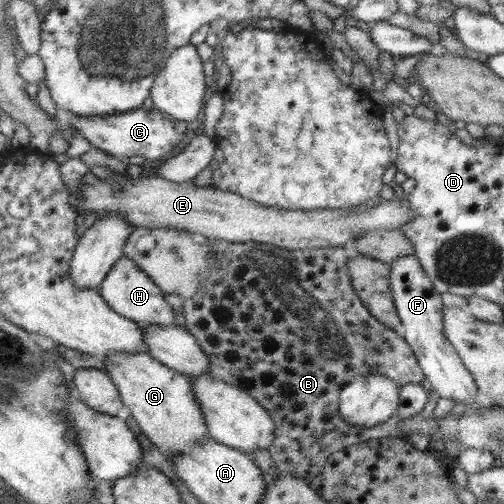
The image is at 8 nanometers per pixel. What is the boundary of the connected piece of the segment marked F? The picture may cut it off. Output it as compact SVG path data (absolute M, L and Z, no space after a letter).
M403 256L390 263L389 274L386 276L392 296L395 314L403 328L403 340L415 355L415 360L427 378L433 390L441 399L461 402L464 410L480 411L493 407L485 395L479 394L469 371L462 365L455 349L445 338L442 327L442 304L440 293L435 290L419 261L413 256Z

